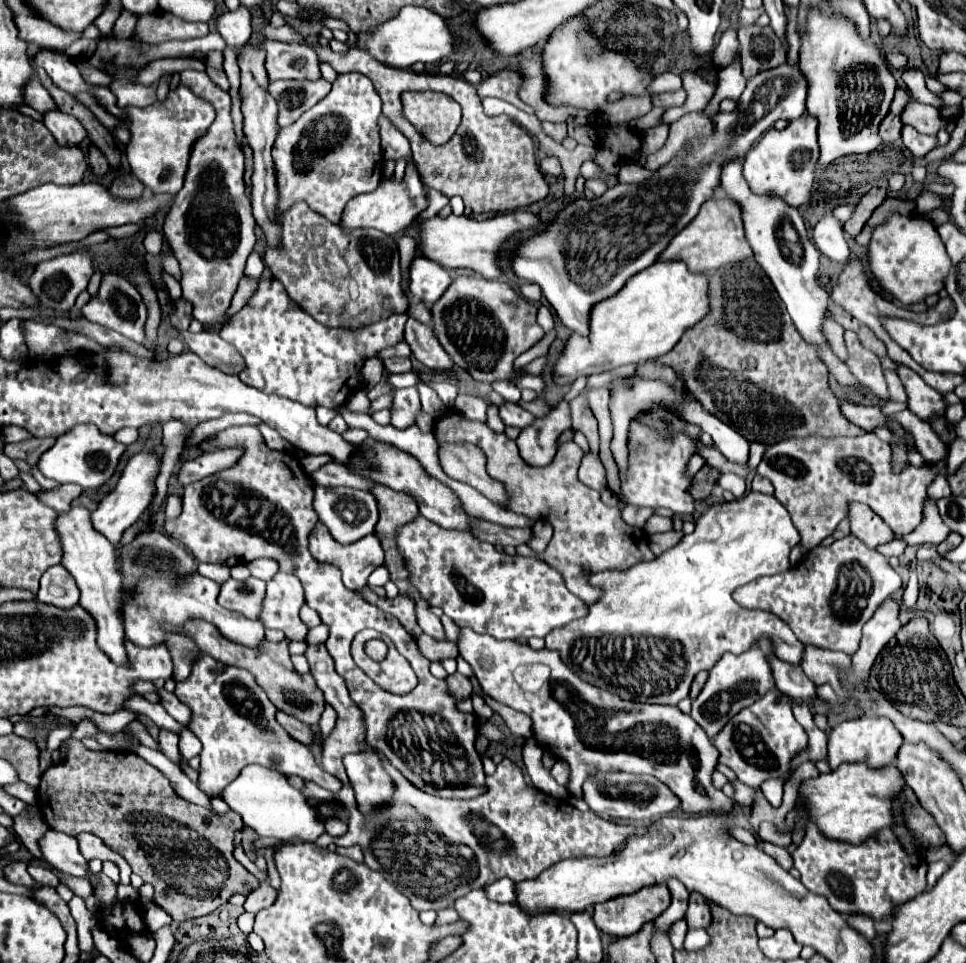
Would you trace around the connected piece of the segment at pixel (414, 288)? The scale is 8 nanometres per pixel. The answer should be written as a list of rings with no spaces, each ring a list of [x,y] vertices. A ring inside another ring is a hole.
[[[416,256],[410,264],[410,292],[414,300],[432,306],[450,286],[450,274],[436,262]]]

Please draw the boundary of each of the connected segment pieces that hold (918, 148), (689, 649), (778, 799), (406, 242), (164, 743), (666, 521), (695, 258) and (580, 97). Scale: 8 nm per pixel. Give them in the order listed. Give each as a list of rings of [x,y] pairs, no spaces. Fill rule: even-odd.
[[[904,126],[904,130],[902,130],[902,140],[904,140],[904,146],[914,156],[926,156],[930,150],[934,150],[938,146],[938,140],[934,136],[920,134],[920,132],[916,132],[914,128],[908,128],[908,126]]]
[[[750,492],[734,502],[722,502],[722,504],[714,504],[710,506],[710,510],[696,522],[696,530],[694,534],[690,536],[684,536],[684,540],[664,552],[662,556],[654,558],[652,562],[640,562],[640,564],[634,564],[628,572],[600,572],[596,576],[592,576],[592,584],[598,586],[598,588],[604,588],[604,596],[590,606],[590,612],[586,618],[580,618],[580,620],[574,620],[570,624],[566,624],[564,628],[556,628],[552,630],[548,636],[546,636],[546,648],[548,650],[556,650],[560,652],[560,658],[564,660],[564,664],[576,672],[576,676],[580,676],[584,682],[596,686],[596,688],[602,688],[602,690],[608,690],[608,692],[616,692],[622,700],[636,700],[636,702],[644,702],[644,704],[672,704],[676,706],[682,698],[688,696],[688,690],[690,690],[690,682],[694,680],[694,676],[702,670],[710,670],[716,660],[724,654],[724,652],[732,652],[732,654],[742,654],[746,652],[748,648],[752,648],[752,644],[760,638],[768,638],[772,642],[772,648],[774,648],[774,654],[776,658],[784,660],[784,662],[792,662],[792,664],[800,664],[800,658],[802,658],[802,650],[804,650],[804,644],[794,636],[794,632],[778,618],[774,616],[772,612],[764,612],[764,610],[748,610],[740,604],[736,604],[736,600],[732,598],[732,592],[738,588],[738,586],[744,586],[746,582],[752,582],[760,576],[774,576],[774,574],[782,574],[790,568],[790,562],[788,562],[788,554],[790,550],[800,542],[800,534],[796,530],[796,526],[792,524],[792,518],[788,514],[788,510],[774,498],[774,496],[768,496],[768,494],[760,494],[760,492]],[[678,640],[682,644],[682,656],[686,660],[686,654],[688,654],[688,666],[678,666],[674,664],[676,662],[676,650],[672,646],[672,642]]]
[[[772,778],[760,786],[764,798],[770,802],[772,808],[778,808],[782,804],[782,790],[784,790],[784,780],[782,778]]]
[[[400,238],[398,240],[398,250],[400,250],[400,266],[402,266],[402,276],[406,276],[406,266],[414,258],[414,248],[416,244],[410,238]]]
[[[160,730],[158,736],[158,744],[162,748],[162,752],[172,760],[172,762],[180,762],[180,752],[178,752],[178,734],[170,732],[170,730]]]
[[[652,516],[648,520],[648,524],[644,526],[644,532],[650,536],[650,534],[656,534],[656,532],[668,532],[672,530],[672,520],[670,518],[664,518],[664,516]]]
[[[716,196],[708,200],[700,208],[700,214],[682,232],[678,232],[672,238],[668,248],[662,252],[660,260],[686,260],[692,272],[712,272],[722,266],[746,260],[750,256],[752,256],[752,248],[744,236],[742,210],[738,202],[728,196]]]
[[[582,18],[570,20],[558,30],[554,30],[550,42],[542,48],[542,54],[546,60],[546,74],[550,84],[548,102],[554,106],[570,104],[598,116],[608,116],[610,124],[620,124],[620,132],[602,138],[600,146],[612,150],[618,156],[636,156],[640,150],[640,140],[624,124],[652,110],[650,96],[646,94],[646,88],[652,82],[652,74],[636,68],[634,62],[624,54],[602,48],[598,40],[590,34]],[[614,90],[620,90],[626,96],[618,102],[608,102],[608,94]]]

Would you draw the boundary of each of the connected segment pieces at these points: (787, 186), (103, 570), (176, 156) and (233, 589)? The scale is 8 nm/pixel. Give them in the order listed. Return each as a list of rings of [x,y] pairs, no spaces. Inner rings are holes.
[[[806,114],[804,118],[792,120],[784,130],[770,128],[756,146],[748,150],[742,164],[742,176],[754,194],[768,194],[782,198],[788,206],[798,208],[808,204],[812,198],[814,172],[818,166],[818,140],[816,140],[816,118]]]
[[[72,506],[68,514],[58,514],[56,530],[62,538],[62,564],[76,578],[76,584],[82,592],[80,604],[94,616],[98,624],[98,646],[110,656],[114,664],[126,664],[124,626],[118,614],[122,598],[122,578],[116,570],[114,546],[92,528],[90,512],[84,506]]]
[[[178,84],[174,90],[170,90],[166,100],[156,100],[146,108],[118,108],[116,96],[106,86],[90,86],[86,92],[90,92],[114,118],[128,122],[130,140],[126,144],[126,158],[132,174],[154,194],[176,194],[183,187],[192,144],[214,122],[214,106],[196,96],[184,84]]]
[[[250,576],[244,582],[228,578],[220,586],[218,600],[220,600],[220,606],[256,620],[256,616],[260,614],[260,608],[262,608],[264,592],[266,592],[266,584],[258,578]]]

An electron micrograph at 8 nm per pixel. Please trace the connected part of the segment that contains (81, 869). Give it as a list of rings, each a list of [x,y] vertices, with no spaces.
[[[48,830],[44,834],[44,838],[40,840],[40,848],[42,848],[44,858],[54,868],[58,868],[60,872],[66,872],[70,876],[76,876],[76,878],[86,878],[92,884],[92,890],[96,892],[98,876],[90,872],[88,862],[84,860],[84,856],[78,850],[76,838],[56,832],[56,830]]]

